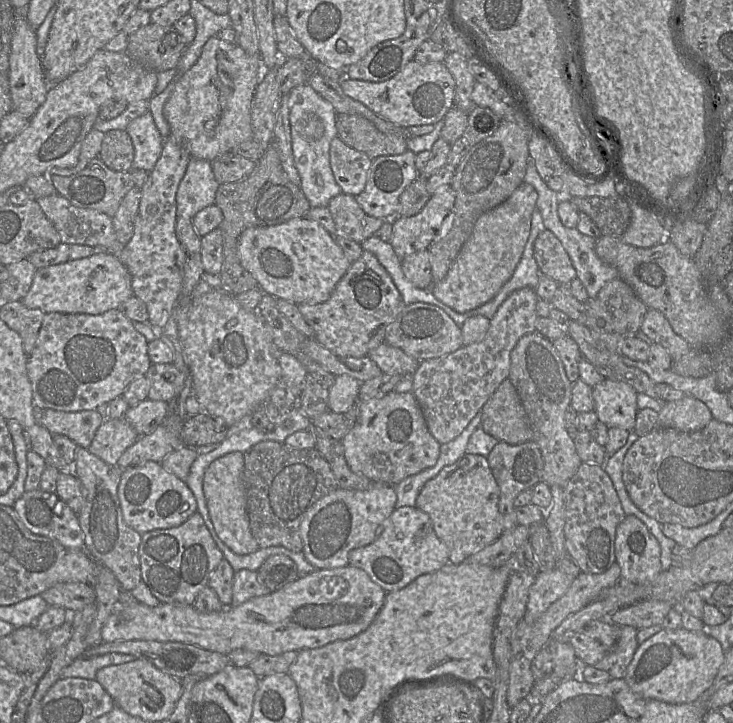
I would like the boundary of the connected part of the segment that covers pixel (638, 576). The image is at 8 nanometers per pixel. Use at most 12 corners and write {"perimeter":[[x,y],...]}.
{"perimeter":[[636,516],[617,526],[621,580],[650,582],[662,571],[660,544]]}

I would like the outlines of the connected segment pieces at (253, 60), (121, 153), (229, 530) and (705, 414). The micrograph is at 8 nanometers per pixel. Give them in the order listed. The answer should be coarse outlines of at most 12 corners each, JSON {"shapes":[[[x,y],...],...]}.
{"shapes":[[[210,37],[164,105],[208,161],[252,139],[259,55]],[[127,131],[106,132],[99,158],[130,172],[134,147]],[[244,454],[206,469],[203,492],[219,539],[254,553],[244,491]],[[686,395],[663,402],[659,426],[684,432],[703,429],[710,409]]]}

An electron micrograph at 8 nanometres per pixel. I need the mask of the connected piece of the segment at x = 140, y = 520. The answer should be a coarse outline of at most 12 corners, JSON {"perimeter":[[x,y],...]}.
{"perimeter":[[148,461],[121,470],[125,523],[141,535],[197,510],[186,482]]}

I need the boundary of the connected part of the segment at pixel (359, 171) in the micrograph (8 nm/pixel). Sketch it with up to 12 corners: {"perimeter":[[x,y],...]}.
{"perimeter":[[339,136],[330,166],[342,193],[365,188],[372,160]]}

